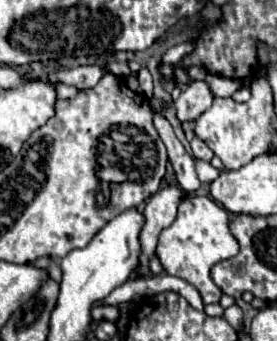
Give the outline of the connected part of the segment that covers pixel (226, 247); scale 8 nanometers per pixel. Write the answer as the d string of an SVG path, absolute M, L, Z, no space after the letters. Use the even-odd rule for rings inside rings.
M186 195L182 199L176 221L160 233L156 247L156 255L160 257L164 271L168 275L176 275L192 283L200 291L204 303L218 303L222 295L222 291L212 281L210 269L224 259L232 259L236 253L238 253L238 241L230 237L226 209L222 209L212 199L198 195Z

